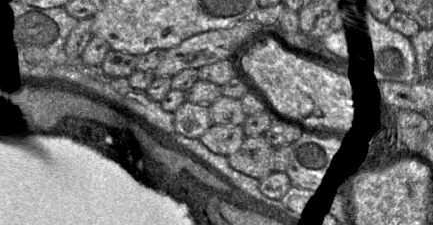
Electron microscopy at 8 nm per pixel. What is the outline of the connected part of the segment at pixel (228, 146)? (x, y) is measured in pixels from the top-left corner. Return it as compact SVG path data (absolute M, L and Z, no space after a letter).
M214 123L198 137L208 149L224 156L239 149L244 138L242 125Z

